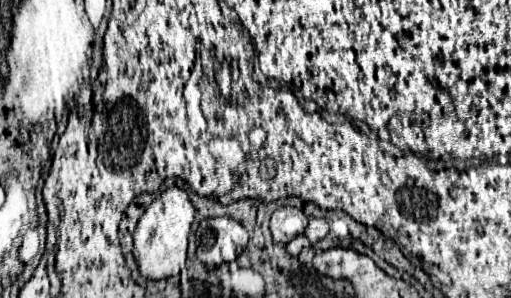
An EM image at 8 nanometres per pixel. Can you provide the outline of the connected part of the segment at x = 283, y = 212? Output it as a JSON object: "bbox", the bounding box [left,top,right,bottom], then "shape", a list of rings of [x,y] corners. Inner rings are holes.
{"bbox":[270,206,308,242],"shape":[[[282,206],[272,212],[270,216],[270,232],[274,242],[290,242],[294,236],[302,234],[308,226],[308,218],[300,208],[292,206]]]}

